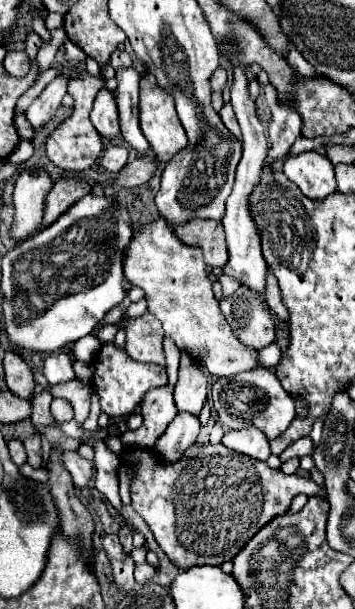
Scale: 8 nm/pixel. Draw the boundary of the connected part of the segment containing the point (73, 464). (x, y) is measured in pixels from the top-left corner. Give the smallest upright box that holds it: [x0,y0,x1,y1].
[62,452,94,488]

